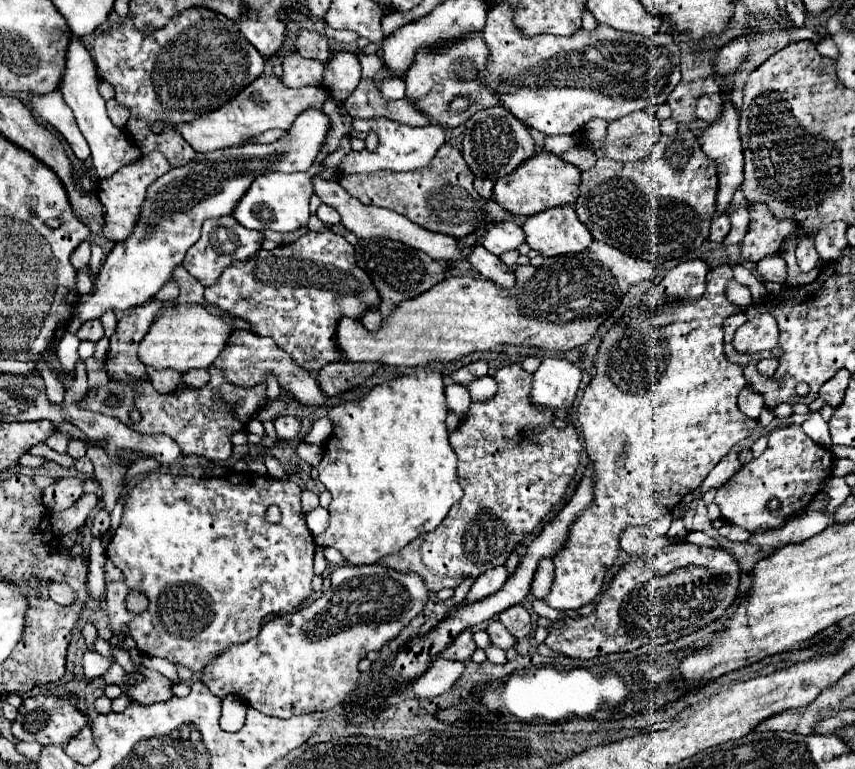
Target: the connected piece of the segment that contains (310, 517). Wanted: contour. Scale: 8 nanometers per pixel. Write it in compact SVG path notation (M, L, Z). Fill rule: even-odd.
M317 507L309 513L305 513L305 521L307 521L307 527L309 531L317 537L321 535L325 529L327 529L327 523L329 523L329 511L323 509L323 507Z

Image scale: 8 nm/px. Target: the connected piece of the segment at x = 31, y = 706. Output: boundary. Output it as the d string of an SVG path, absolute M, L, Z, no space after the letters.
M37 695L37 697L25 697L23 705L19 707L17 719L13 721L13 737L17 741L37 741L41 745L67 745L69 739L75 737L87 725L89 719L85 713L79 711L77 699Z

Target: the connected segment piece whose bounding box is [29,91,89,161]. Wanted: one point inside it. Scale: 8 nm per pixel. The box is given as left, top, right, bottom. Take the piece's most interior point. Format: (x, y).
(52, 108)

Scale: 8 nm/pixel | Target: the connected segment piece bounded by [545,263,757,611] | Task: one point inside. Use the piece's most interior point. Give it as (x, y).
(654, 435)

